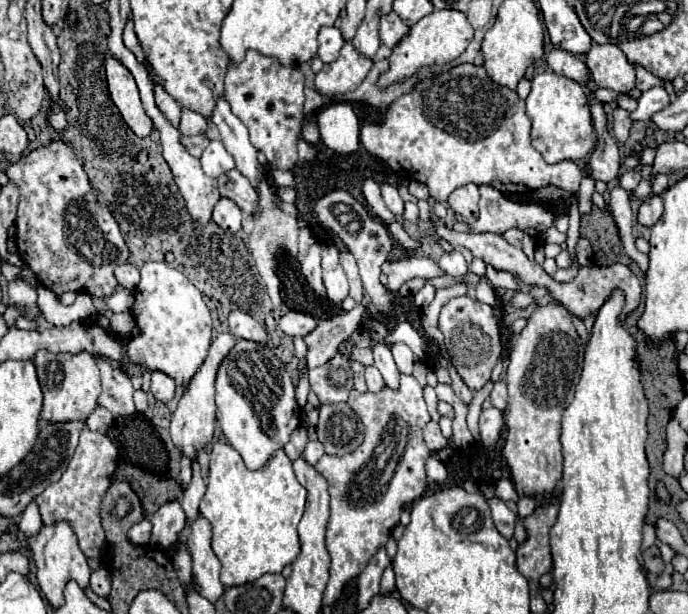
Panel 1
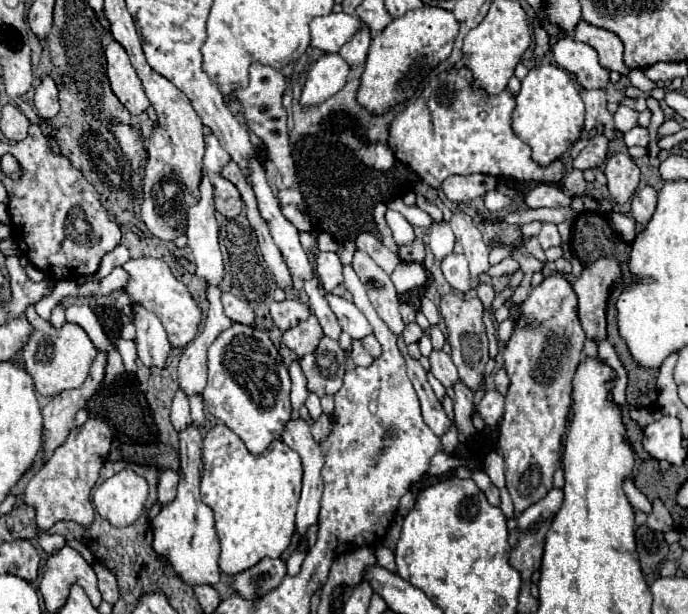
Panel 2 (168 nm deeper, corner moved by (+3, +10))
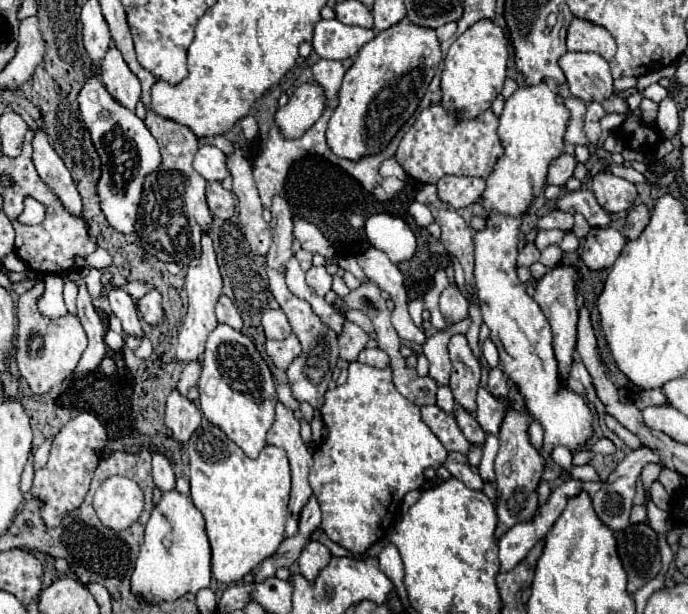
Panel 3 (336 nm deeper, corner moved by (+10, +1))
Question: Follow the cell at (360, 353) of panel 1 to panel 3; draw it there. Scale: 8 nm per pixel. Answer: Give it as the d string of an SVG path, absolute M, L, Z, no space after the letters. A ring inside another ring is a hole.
M364 348L358 356L358 362L374 368L388 368L388 354L384 354L380 348Z

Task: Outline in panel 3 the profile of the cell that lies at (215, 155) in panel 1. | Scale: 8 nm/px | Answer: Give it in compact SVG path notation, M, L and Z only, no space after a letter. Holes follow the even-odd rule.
M200 146L200 150L196 152L194 158L194 168L208 180L224 180L228 176L228 168L226 168L226 154L222 150L218 150L216 146Z

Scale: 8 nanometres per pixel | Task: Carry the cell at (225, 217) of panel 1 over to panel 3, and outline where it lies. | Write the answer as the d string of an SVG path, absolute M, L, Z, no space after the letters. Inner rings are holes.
M210 182L206 188L206 198L210 212L222 220L228 220L234 214L236 208L236 198L230 190L224 190L220 182Z

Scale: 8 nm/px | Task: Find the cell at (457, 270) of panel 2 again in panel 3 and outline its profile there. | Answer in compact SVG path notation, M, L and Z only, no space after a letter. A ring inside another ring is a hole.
M448 286L440 296L440 312L446 318L446 322L450 322L450 324L466 320L468 318L466 296L458 288Z

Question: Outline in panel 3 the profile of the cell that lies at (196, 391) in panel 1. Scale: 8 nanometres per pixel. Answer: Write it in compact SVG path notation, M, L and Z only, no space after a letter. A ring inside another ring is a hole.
M208 234L202 236L202 254L200 254L200 260L192 260L192 264L188 266L188 276L186 276L186 292L188 292L188 314L186 314L186 320L182 324L182 330L178 334L178 346L176 346L176 356L178 360L186 360L186 362L192 362L196 358L202 356L204 352L204 344L206 344L206 338L208 334L216 328L218 320L216 320L216 314L214 314L214 306L222 294L222 276L220 276L220 270L218 270L218 264L216 264L216 254L214 254L214 248L212 248L212 240Z

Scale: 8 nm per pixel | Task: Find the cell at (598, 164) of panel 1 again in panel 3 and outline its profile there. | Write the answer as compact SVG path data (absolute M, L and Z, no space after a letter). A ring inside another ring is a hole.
M560 154L556 160L550 162L546 182L548 182L548 184L556 184L556 186L564 186L566 180L572 176L574 166L576 166L576 158L574 158L574 156L570 156L570 154Z

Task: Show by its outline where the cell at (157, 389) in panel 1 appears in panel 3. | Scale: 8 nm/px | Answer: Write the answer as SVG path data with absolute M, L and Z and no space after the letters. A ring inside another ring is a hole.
M114 288L114 290L108 292L108 300L110 300L112 312L120 318L120 322L124 326L124 332L130 334L130 336L144 336L130 294L124 292L122 288Z

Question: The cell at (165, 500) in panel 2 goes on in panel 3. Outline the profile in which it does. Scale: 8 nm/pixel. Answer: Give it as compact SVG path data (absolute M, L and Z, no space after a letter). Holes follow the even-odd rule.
M152 452L152 474L154 474L154 484L162 490L168 492L174 488L174 470L172 462L166 458L164 452Z

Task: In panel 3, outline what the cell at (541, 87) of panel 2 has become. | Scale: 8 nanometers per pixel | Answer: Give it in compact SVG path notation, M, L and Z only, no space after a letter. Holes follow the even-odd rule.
M546 82L522 86L506 100L498 126L504 154L496 160L492 174L486 180L482 196L482 206L488 212L486 226L474 232L474 278L482 320L490 328L490 340L502 352L500 362L504 364L508 380L512 380L522 394L532 418L544 428L542 448L548 454L552 454L554 446L564 446L576 452L594 434L594 414L586 400L580 394L574 394L574 390L560 378L550 324L516 274L520 222L546 184L548 164L562 154L568 116L570 112L556 102L556 92ZM524 182L530 182L534 196L524 196Z

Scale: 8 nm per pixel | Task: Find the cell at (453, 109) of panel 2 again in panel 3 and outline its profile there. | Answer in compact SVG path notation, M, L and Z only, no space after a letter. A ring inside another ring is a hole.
M434 104L422 110L416 124L408 130L408 134L404 134L396 150L396 160L406 170L406 174L424 184L438 182L446 174L488 178L494 162L504 152L496 128L498 128L498 118L494 116L492 110L486 110L474 120L458 122L440 104Z

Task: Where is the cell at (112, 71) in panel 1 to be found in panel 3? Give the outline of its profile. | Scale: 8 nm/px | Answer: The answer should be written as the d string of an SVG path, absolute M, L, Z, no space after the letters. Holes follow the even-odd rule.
M112 46L106 52L106 58L100 66L100 78L106 84L108 92L122 102L126 108L134 110L140 100L140 80L132 74L128 64L124 62L120 50Z

